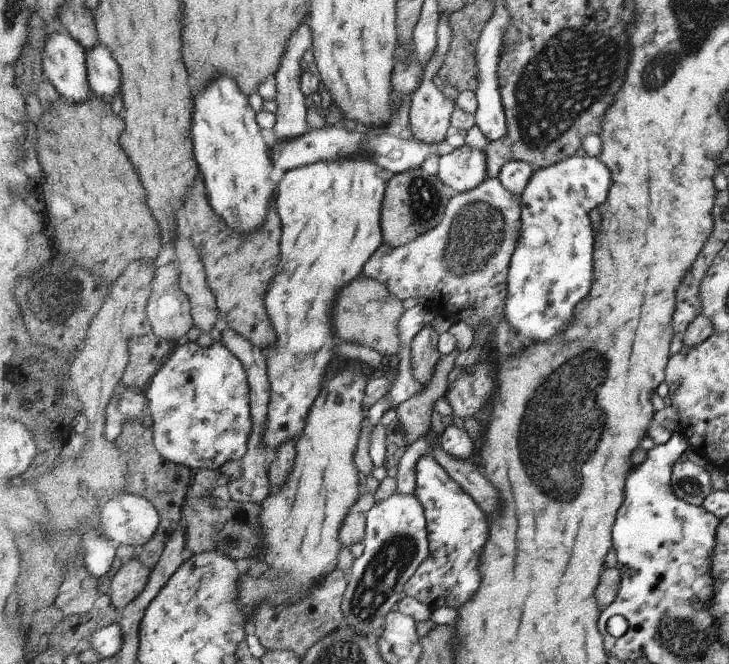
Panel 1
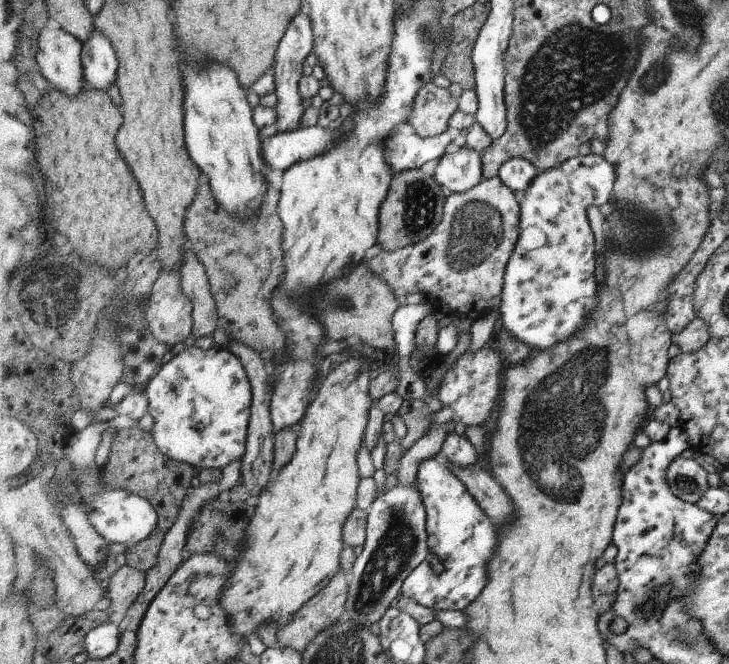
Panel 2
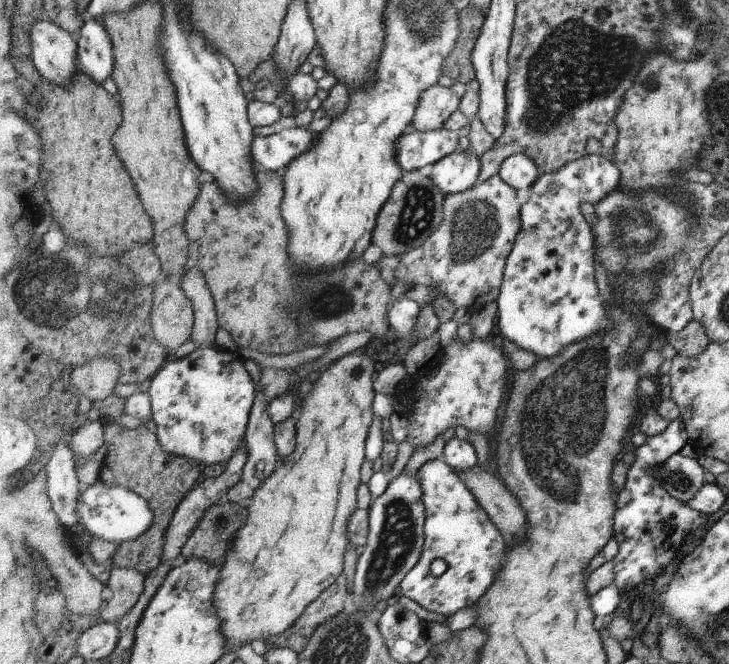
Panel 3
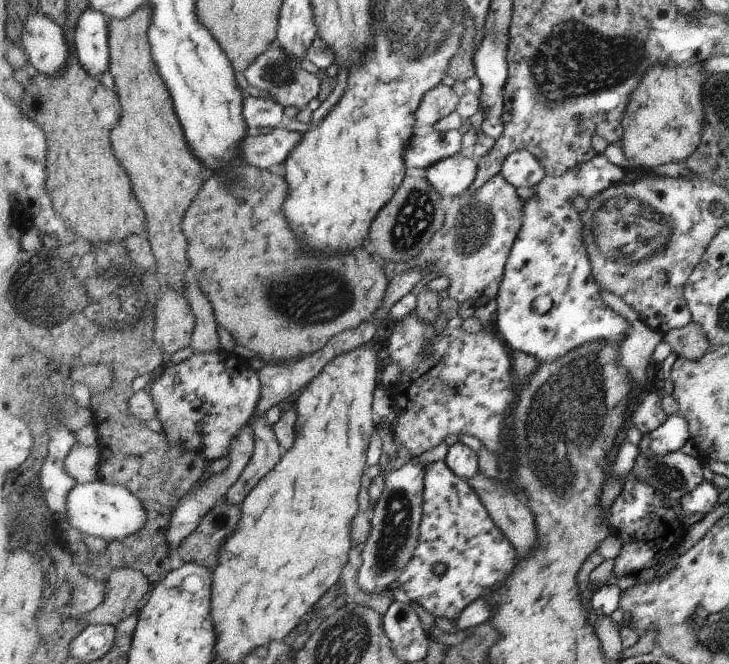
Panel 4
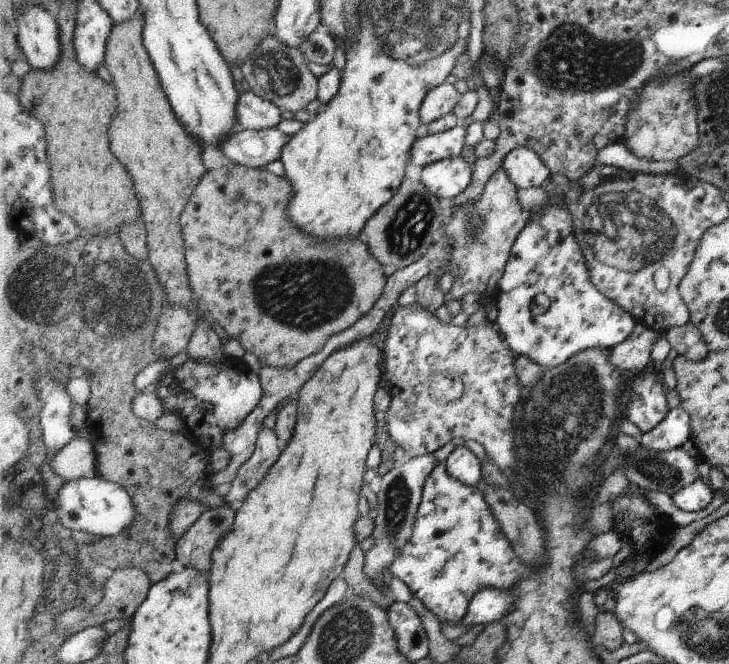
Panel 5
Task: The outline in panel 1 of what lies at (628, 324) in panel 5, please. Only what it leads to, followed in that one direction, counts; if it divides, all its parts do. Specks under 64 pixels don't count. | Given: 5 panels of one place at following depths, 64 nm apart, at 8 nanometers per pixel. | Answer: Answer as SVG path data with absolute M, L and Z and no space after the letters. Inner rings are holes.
M574 156L536 174L526 186L522 198L522 231L520 244L509 265L508 293L504 306L504 320L517 333L533 343L544 343L566 331L575 320L578 304L584 301L594 286L594 234L590 226L590 210L609 198L612 178L610 170L597 157Z

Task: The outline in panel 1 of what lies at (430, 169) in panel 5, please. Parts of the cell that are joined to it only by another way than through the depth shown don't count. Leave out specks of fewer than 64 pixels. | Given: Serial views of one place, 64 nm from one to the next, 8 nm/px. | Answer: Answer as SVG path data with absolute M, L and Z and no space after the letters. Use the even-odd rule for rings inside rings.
M464 145L452 154L440 156L436 175L446 187L456 193L468 192L487 177L485 152Z

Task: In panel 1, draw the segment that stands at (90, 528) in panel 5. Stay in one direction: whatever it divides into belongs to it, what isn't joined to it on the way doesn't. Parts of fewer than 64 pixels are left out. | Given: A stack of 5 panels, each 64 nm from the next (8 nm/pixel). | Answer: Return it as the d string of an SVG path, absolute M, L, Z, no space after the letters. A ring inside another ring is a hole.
M126 493L106 501L100 516L105 536L139 550L154 539L162 520L158 508L148 498Z

